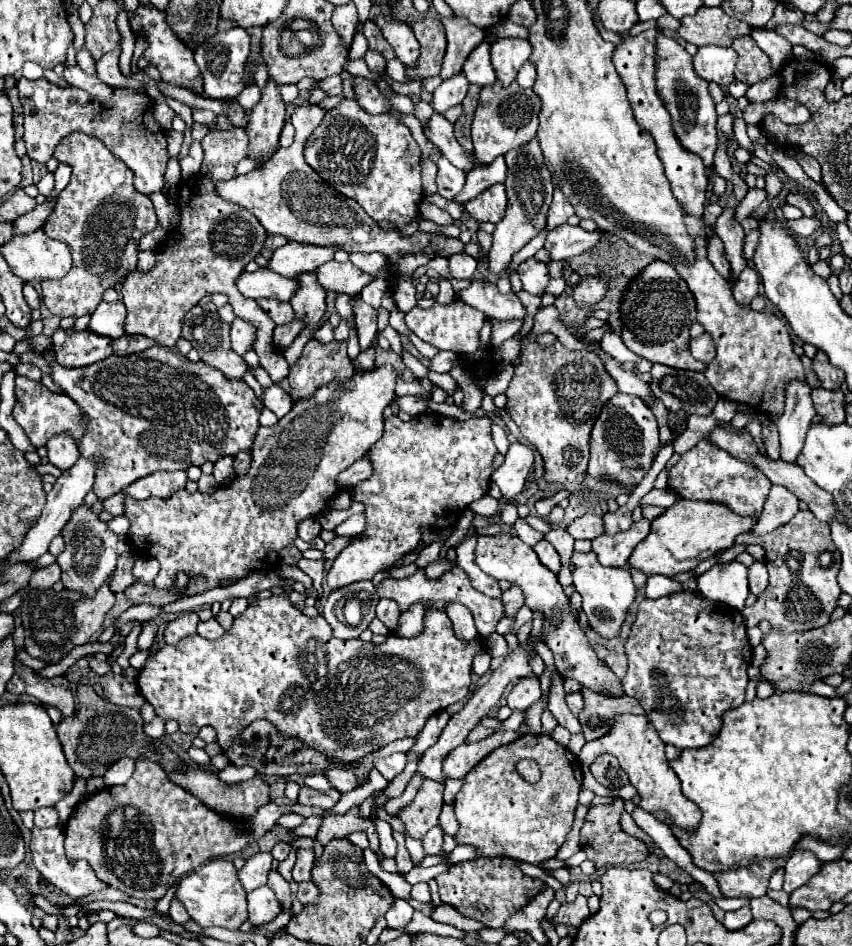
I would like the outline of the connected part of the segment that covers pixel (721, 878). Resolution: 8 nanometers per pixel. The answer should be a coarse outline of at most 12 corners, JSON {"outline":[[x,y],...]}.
{"outline":[[785,859],[715,873],[725,897],[753,899]]}

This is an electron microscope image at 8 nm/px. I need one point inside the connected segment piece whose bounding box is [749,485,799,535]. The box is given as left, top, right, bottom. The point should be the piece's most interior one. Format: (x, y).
(781, 505)

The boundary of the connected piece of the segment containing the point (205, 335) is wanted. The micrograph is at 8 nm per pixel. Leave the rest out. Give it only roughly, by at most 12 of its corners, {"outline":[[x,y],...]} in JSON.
{"outline":[[195,305],[183,337],[231,381],[249,365],[231,351],[231,327]]}

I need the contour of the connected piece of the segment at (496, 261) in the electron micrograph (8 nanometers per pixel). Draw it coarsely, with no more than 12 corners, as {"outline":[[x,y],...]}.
{"outline":[[537,137],[509,151],[509,203],[487,271],[501,275],[547,223],[551,173]]}

